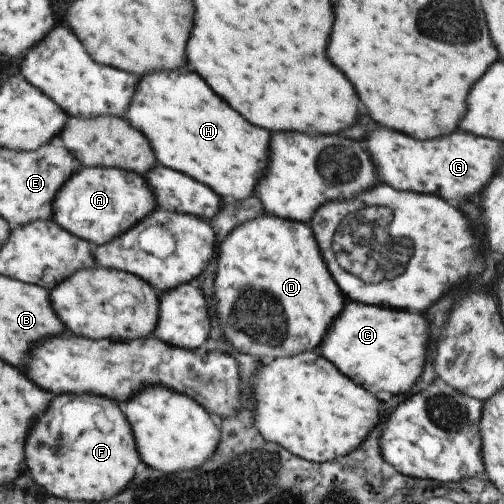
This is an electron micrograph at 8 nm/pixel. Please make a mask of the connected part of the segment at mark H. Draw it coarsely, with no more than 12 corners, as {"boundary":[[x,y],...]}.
{"boundary":[[196,72],[144,76],[126,118],[162,166],[254,196],[270,132]]}

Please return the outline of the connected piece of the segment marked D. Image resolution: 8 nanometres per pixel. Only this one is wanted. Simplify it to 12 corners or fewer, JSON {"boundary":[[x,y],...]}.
{"boundary":[[261,216],[218,244],[225,339],[318,349],[344,310],[312,228]]}

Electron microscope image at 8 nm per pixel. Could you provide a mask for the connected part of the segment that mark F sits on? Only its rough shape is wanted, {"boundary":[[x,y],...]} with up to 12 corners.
{"boundary":[[60,394],[26,440],[52,496],[120,494],[141,458],[115,400]]}

